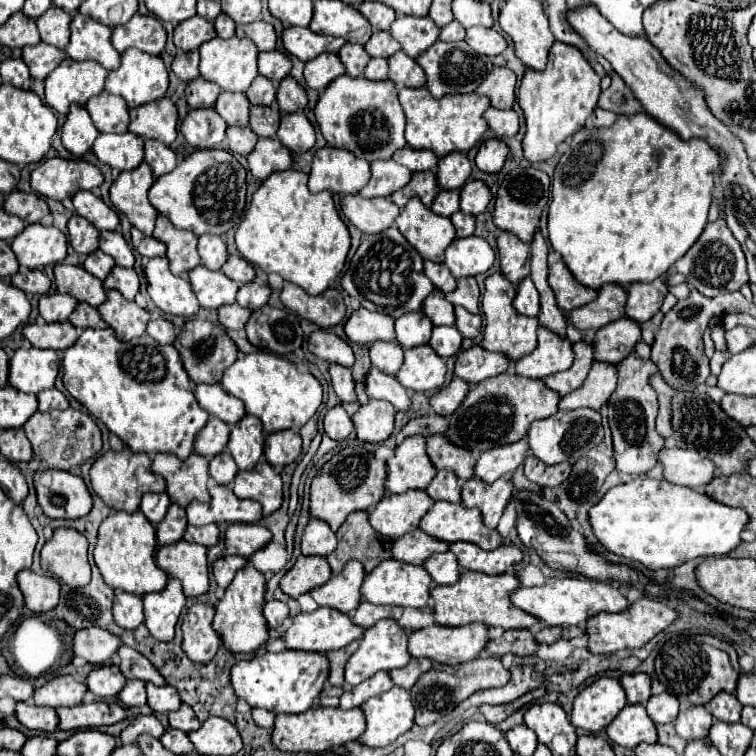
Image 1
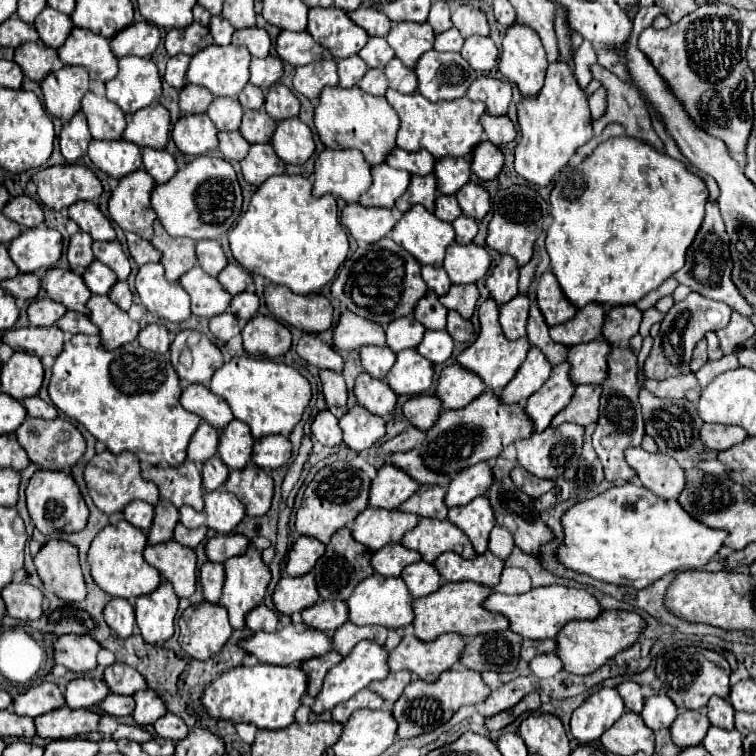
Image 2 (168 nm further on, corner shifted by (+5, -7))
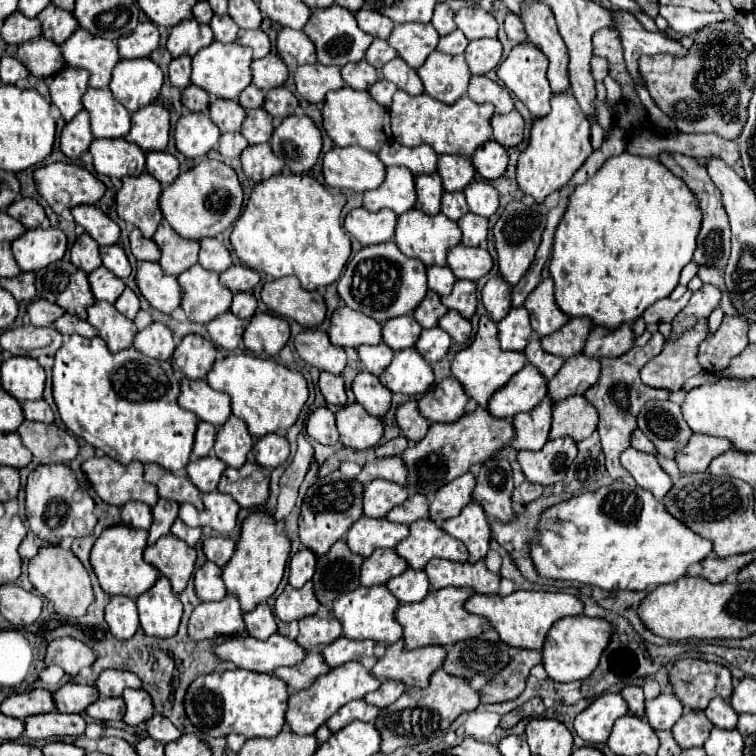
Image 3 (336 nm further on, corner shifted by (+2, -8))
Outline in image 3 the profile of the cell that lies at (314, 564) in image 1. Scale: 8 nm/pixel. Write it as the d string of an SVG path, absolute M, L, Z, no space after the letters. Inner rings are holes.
M307 582L303 588L293 588L291 584L275 600L275 616L283 622L301 620L305 616L315 614L319 602L313 594L313 582Z

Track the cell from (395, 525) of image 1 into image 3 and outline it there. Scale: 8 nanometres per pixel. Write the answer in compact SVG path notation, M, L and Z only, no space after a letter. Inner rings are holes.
M361 516L351 526L347 536L345 536L345 540L349 540L349 548L355 554L361 554L367 558L377 548L395 548L403 538L409 536L409 526L395 524L387 518Z

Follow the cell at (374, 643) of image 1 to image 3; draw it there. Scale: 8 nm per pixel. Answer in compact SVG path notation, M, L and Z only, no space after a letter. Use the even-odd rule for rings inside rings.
M353 660L343 666L333 668L325 676L319 676L319 680L315 680L315 684L311 688L307 688L307 692L291 694L289 710L287 710L287 722L291 724L291 730L297 734L315 734L315 730L323 722L327 722L343 704L347 704L355 698L363 698L367 692L373 692L381 686L381 682L371 674L373 672L367 670L361 662Z

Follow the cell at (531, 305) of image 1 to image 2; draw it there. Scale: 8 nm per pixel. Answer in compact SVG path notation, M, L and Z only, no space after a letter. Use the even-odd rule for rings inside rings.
M516 295L512 301L500 307L500 325L506 339L514 341L526 335L528 307L530 307L530 301L526 295Z

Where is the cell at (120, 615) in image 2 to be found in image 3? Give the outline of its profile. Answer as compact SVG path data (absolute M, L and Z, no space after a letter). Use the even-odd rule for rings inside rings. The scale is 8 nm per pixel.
M127 596L111 598L111 602L105 608L105 622L109 624L109 630L119 640L131 638L139 628L135 602L131 598L127 598Z

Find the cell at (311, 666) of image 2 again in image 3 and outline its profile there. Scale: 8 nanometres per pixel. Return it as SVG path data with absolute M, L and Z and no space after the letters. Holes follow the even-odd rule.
M309 652L307 658L297 666L289 666L289 668L277 668L273 674L279 676L281 680L289 682L289 688L295 692L307 690L319 676L327 674L331 668L325 662L325 658L321 654Z

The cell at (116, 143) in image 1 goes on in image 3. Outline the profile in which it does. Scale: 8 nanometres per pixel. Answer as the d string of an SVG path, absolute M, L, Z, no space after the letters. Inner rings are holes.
M125 138L93 140L89 152L93 154L93 166L99 174L125 178L145 172L145 152Z

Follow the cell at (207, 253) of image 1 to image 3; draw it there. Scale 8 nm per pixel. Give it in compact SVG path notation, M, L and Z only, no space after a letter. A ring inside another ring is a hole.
M203 238L201 240L201 252L199 252L199 264L207 270L213 270L221 274L231 266L231 254L217 238Z

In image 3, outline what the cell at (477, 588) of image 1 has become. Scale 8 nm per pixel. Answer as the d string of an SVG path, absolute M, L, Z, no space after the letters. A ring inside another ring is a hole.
M447 586L441 590L433 590L425 596L423 602L417 604L401 604L395 618L403 626L403 640L405 648L421 648L429 644L439 644L439 646L451 646L461 640L469 640L479 636L481 632L489 630L491 624L483 616L475 616L463 608L463 604L469 600L469 596L475 594L471 588L457 588L457 586Z

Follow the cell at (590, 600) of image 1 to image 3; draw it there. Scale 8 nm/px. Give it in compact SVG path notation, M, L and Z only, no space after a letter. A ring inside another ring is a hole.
M519 590L511 596L497 596L497 594L475 594L467 600L465 608L471 614L481 614L491 620L493 628L499 636L515 646L515 648L543 648L543 640L551 626L565 616L579 616L583 614L583 602L565 592L535 592L535 590Z

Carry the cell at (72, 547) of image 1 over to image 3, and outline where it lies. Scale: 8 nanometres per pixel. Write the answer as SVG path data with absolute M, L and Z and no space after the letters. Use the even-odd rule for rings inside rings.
M61 546L41 548L39 554L29 560L29 580L47 600L53 602L55 612L61 616L83 616L93 602L89 572L71 550L63 550Z

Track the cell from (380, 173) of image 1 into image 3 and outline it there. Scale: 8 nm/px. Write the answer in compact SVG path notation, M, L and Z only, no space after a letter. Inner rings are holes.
M391 166L385 168L385 180L379 188L363 194L363 208L369 212L377 212L381 208L391 208L397 214L411 210L415 204L415 176L407 172L407 168ZM379 204L379 206L369 206Z

